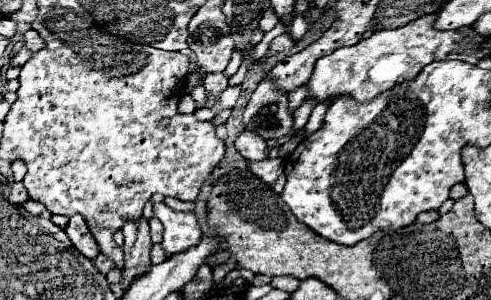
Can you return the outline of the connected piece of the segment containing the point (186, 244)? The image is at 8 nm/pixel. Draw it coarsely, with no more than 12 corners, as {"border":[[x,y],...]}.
{"border":[[154,205],[164,225],[162,247],[168,255],[200,243],[194,213]]}

